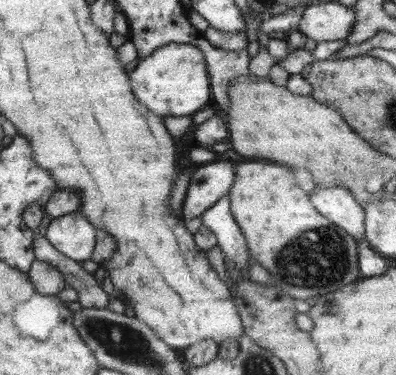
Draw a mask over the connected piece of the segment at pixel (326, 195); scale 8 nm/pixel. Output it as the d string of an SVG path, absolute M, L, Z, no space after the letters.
M316 187L310 195L314 195L314 207L318 207L318 211L322 215L326 215L326 219L330 219L334 225L338 225L340 229L344 229L348 235L360 245L360 241L366 238L366 223L364 207L354 199L353 193L345 187Z

